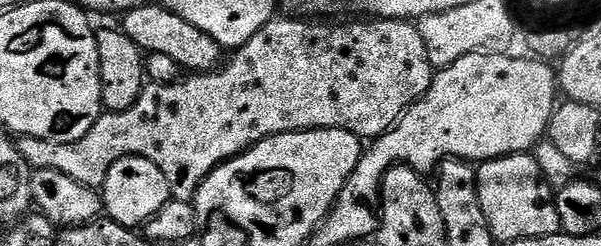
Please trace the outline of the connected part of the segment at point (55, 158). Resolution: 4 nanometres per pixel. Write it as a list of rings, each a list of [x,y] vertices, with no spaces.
[[[274,17],[272,22],[259,28],[259,32],[255,32],[255,36],[251,36],[251,40],[247,40],[247,44],[240,47],[230,57],[234,57],[230,62],[228,59],[216,70],[193,72],[176,82],[158,82],[146,85],[145,89],[141,91],[139,100],[135,100],[135,104],[131,104],[131,108],[102,113],[101,118],[95,120],[91,132],[87,132],[87,136],[83,136],[83,140],[75,140],[71,144],[55,144],[38,138],[21,138],[19,142],[21,155],[25,157],[25,161],[29,163],[30,167],[63,172],[63,176],[71,176],[71,180],[79,180],[79,184],[94,188],[102,186],[107,172],[111,172],[113,165],[121,158],[149,158],[151,164],[158,166],[163,172],[163,176],[167,176],[170,197],[176,202],[193,202],[196,199],[197,190],[201,186],[201,181],[215,167],[239,156],[245,150],[250,150],[264,138],[270,138],[276,134],[290,134],[296,130],[346,130],[354,134],[356,138],[376,140],[387,133],[392,126],[395,126],[402,114],[431,88],[435,71],[431,60],[427,60],[427,47],[423,44],[423,36],[417,31],[416,25],[412,21],[383,18],[380,20],[349,20],[346,21],[349,22],[346,26],[320,26],[317,23],[320,21],[317,20],[296,22],[293,18],[281,17]]]

